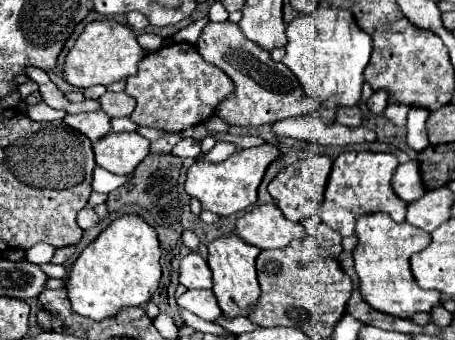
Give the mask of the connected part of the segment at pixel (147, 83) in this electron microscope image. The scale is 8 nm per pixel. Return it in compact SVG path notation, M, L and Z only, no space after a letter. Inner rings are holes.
M176 42L144 56L138 64L138 72L128 76L126 92L136 100L130 118L138 126L180 132L206 122L216 112L216 106L232 96L234 82L220 68L202 60L192 44Z

